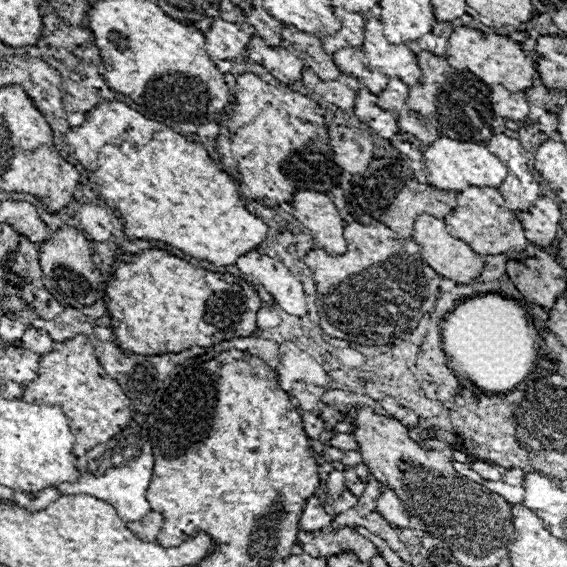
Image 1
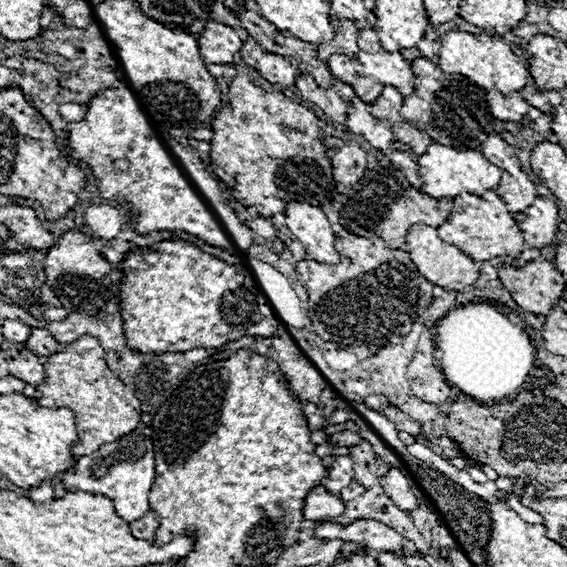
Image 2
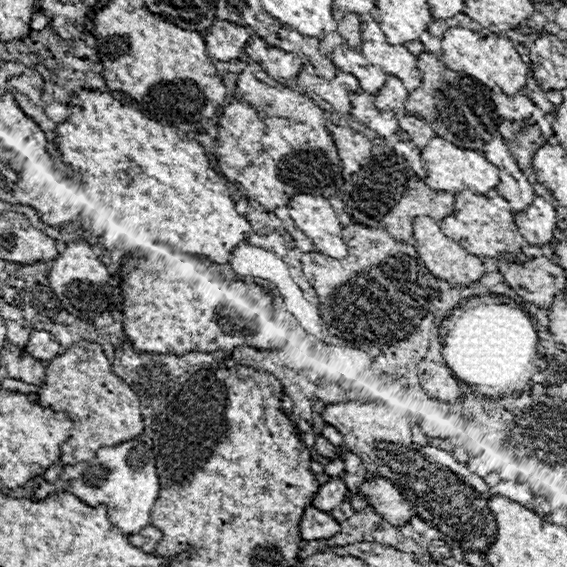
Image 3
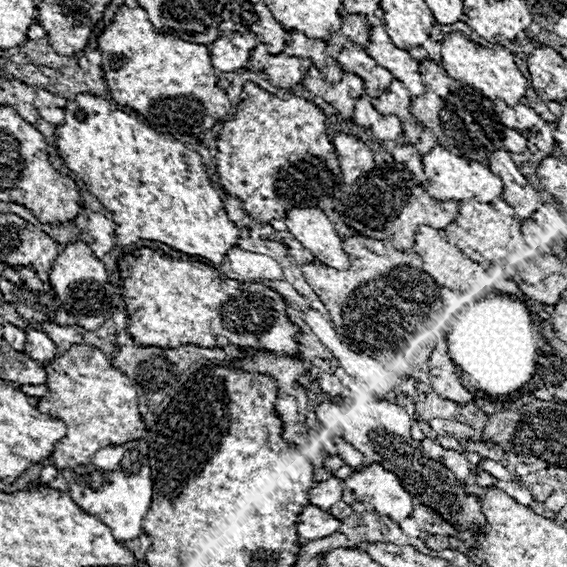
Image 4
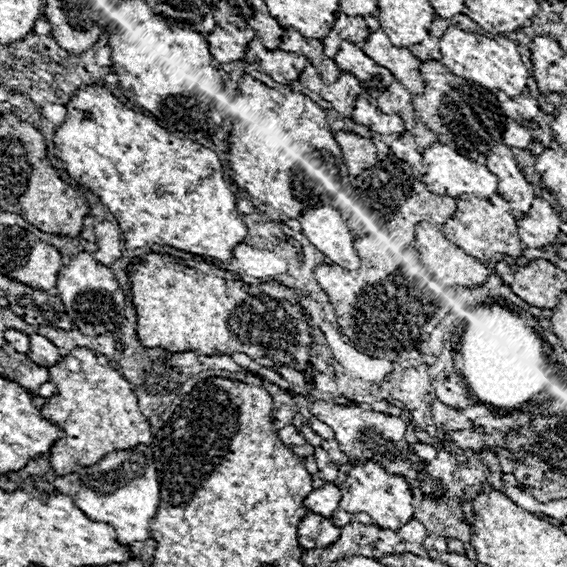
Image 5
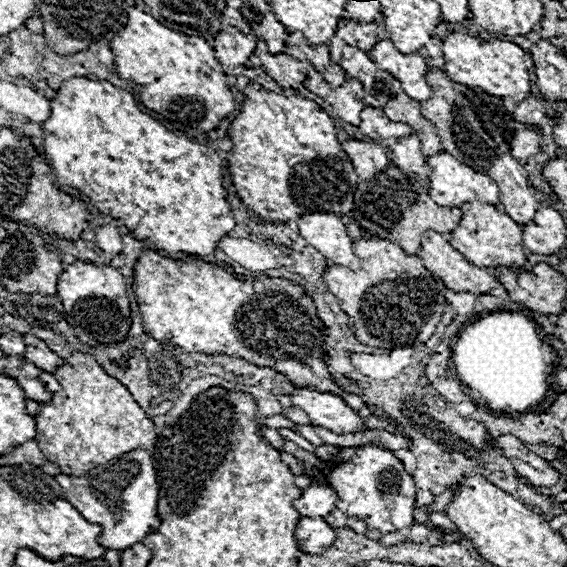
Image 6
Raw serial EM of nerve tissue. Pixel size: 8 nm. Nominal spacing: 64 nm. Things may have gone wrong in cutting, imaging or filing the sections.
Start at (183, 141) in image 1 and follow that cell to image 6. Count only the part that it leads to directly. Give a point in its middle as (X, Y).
(168, 189)

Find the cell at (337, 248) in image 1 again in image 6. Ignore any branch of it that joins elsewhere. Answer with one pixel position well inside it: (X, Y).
(326, 232)

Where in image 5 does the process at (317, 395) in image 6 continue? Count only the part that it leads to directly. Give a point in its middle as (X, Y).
(367, 435)

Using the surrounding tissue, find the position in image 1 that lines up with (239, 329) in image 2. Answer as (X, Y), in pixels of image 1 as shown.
(229, 333)

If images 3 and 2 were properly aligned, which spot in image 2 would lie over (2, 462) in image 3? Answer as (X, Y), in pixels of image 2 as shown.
(7, 459)

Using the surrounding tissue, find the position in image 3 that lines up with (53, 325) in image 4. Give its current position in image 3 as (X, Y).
(55, 326)

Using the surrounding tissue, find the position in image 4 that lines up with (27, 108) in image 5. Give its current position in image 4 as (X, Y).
(20, 109)

